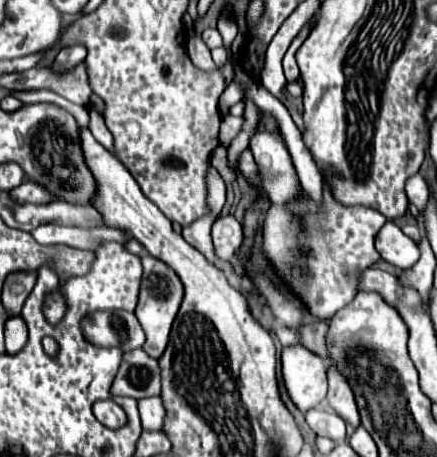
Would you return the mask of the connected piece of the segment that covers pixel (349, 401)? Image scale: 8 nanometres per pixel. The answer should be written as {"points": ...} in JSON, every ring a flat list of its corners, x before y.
{"points":[[336,367,328,369,328,395,326,395,328,405,354,429,360,425,360,415,356,409,354,393,342,373,338,373]]}

